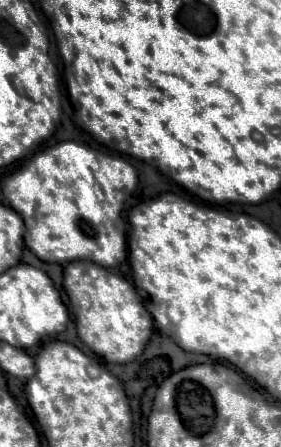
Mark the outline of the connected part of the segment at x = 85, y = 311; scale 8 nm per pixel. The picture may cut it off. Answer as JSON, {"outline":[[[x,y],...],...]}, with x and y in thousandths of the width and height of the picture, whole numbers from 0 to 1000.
{"outline":[[[253,584],[224,602],[224,647],[246,664],[281,758],[388,812],[459,812],[495,799],[544,745],[544,709],[509,687],[480,642],[331,584]]]}

